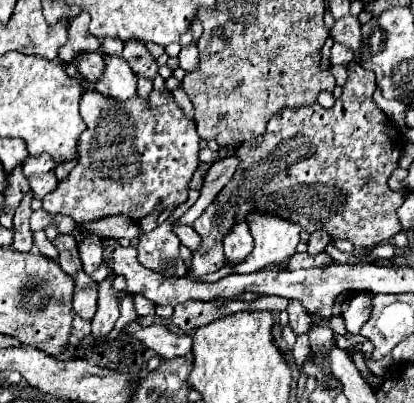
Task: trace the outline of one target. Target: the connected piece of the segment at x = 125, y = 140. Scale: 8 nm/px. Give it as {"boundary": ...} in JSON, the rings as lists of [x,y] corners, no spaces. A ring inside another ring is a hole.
{"boundary":[[[86,88],[80,98],[80,114],[84,118],[86,130],[78,140],[78,164],[72,168],[68,178],[44,198],[42,208],[46,212],[70,216],[78,224],[110,214],[126,214],[132,220],[140,220],[148,216],[158,204],[180,206],[186,202],[188,182],[198,168],[200,136],[196,132],[194,118],[188,118],[182,112],[168,88],[162,92],[152,90],[148,98],[140,98],[136,94],[124,102],[102,96],[94,88]]]}

